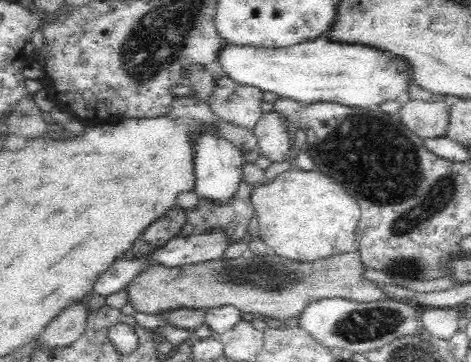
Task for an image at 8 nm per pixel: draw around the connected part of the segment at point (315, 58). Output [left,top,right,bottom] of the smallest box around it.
[217,37,409,108]

